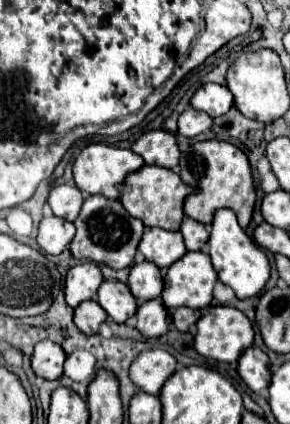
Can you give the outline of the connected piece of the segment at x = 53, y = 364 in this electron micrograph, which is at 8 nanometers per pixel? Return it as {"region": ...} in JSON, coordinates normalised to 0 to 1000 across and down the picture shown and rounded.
{"region":[[[145,802],[117,816],[110,873],[124,877],[124,887],[152,896],[200,896],[221,877],[221,849],[228,830],[214,825],[207,811],[179,802]]]}

